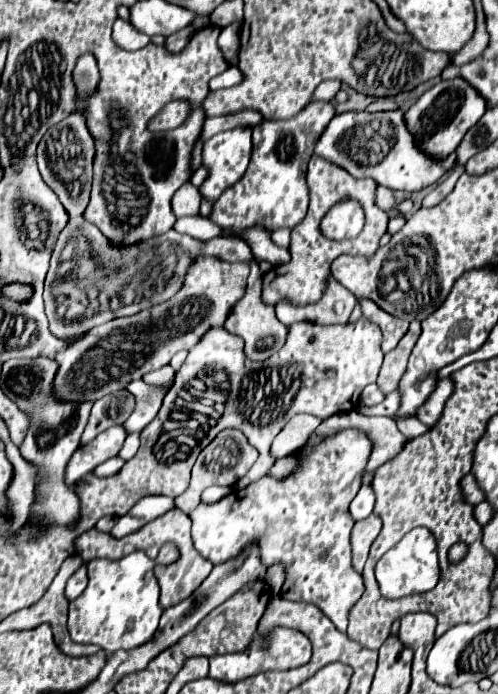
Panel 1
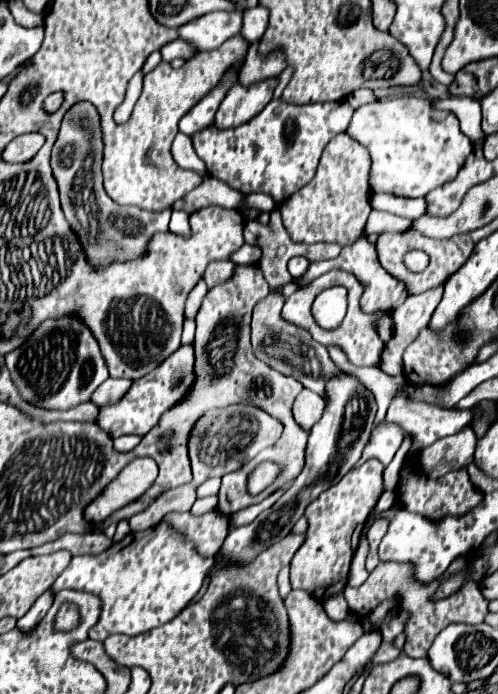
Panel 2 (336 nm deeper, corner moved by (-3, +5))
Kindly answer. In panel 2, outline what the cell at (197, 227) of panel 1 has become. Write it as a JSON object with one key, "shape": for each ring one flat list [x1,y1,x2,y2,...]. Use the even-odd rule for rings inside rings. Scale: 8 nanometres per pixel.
{"shape":[[172,211,170,231,178,233,178,235,190,235,190,225,188,225,188,213,186,211]]}

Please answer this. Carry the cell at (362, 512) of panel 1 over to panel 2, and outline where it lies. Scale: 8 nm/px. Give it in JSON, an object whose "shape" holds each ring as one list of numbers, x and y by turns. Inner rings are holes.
{"shape":[[366,534,362,537,358,549,352,559,348,573,347,586,358,587,365,582,369,572,365,568,366,556,368,554,368,541]]}

